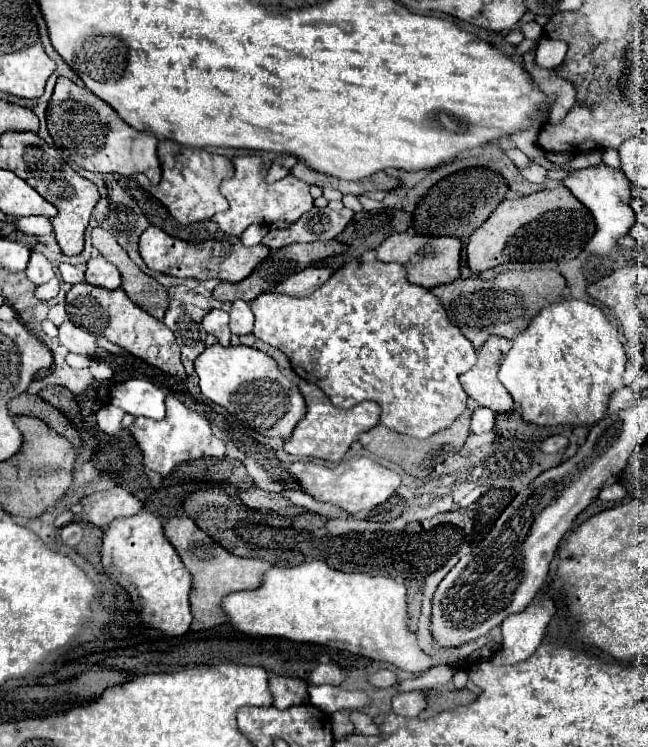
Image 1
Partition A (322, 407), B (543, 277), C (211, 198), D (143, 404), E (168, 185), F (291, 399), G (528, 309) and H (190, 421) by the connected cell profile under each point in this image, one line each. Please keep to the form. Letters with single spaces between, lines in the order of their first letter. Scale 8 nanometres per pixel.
A
B G
C E
D
F
H

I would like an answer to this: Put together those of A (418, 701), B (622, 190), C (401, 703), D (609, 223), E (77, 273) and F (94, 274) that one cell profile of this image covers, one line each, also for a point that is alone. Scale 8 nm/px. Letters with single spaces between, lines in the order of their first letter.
A C
B D
E
F

